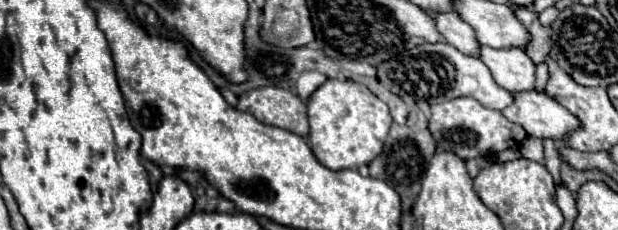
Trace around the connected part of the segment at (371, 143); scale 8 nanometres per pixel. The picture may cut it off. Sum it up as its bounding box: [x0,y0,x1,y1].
[308,79,392,169]

